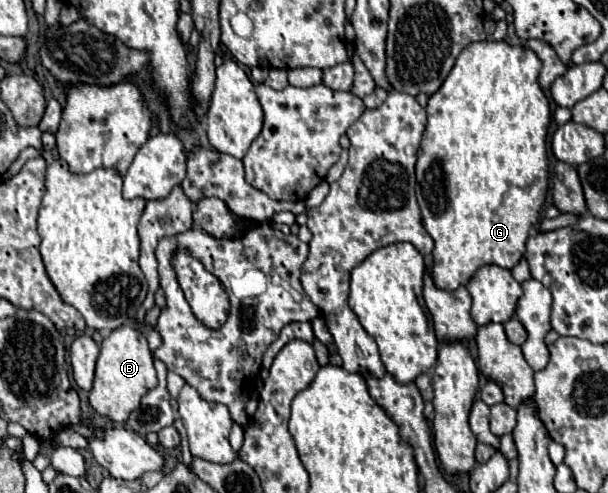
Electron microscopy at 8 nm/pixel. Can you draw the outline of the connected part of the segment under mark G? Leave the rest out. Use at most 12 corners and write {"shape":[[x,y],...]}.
{"shape":[[468,45],[416,163],[432,279],[512,269],[548,191],[542,61]]}

